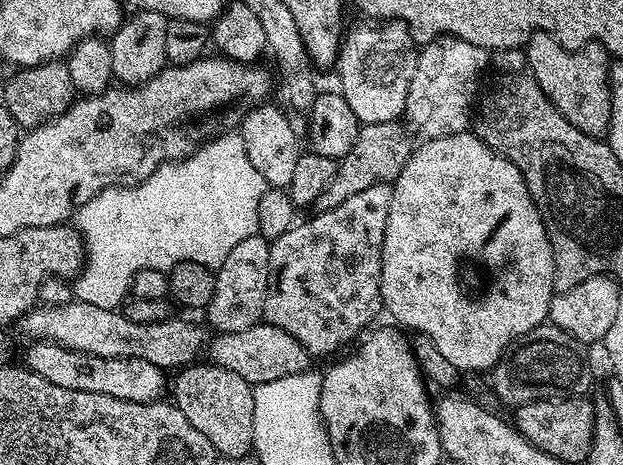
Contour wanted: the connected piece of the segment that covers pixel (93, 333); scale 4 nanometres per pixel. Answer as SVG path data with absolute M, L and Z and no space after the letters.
M78 300L63 305L36 305L17 323L28 334L28 339L55 342L66 350L85 352L102 358L136 358L149 360L165 372L175 372L185 366L198 363L209 346L209 330L206 325L186 322L183 318L168 316L153 324L137 324L118 309L106 310Z

